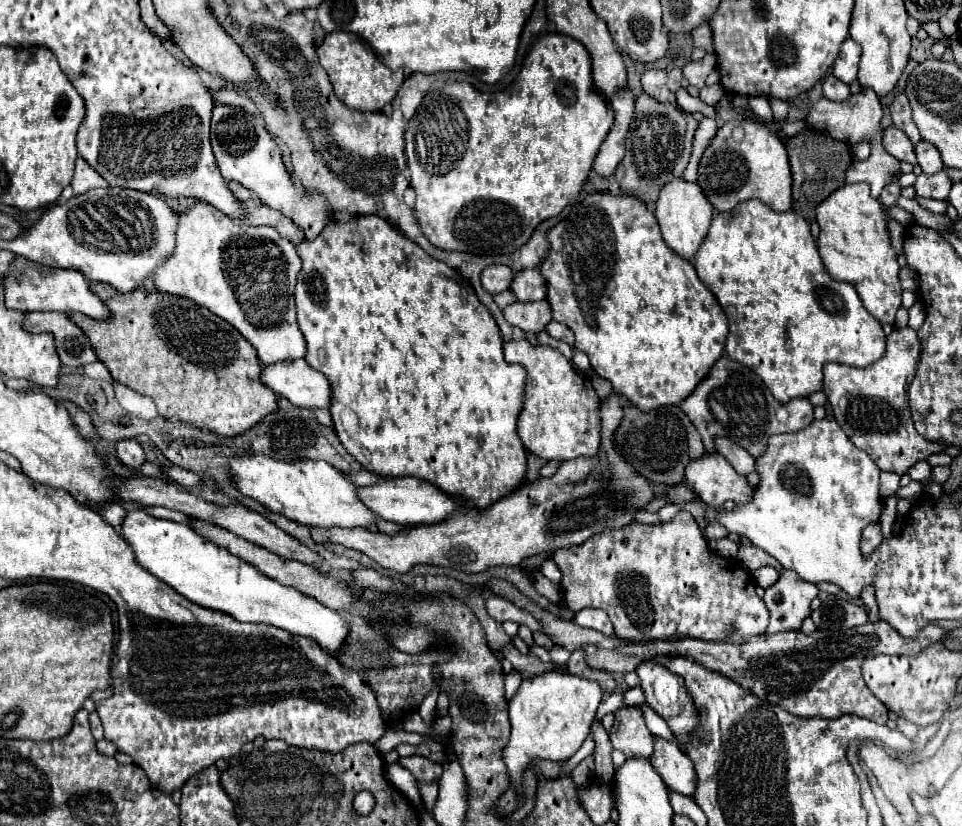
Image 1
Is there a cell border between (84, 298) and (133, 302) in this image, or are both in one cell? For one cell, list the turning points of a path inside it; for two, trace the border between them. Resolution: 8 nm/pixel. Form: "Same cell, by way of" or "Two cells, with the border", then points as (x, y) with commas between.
Two cells, with the border (71, 314), (81, 313), (100, 321), (113, 319), (112, 312), (108, 309), (108, 306), (91, 290), (91, 282)

